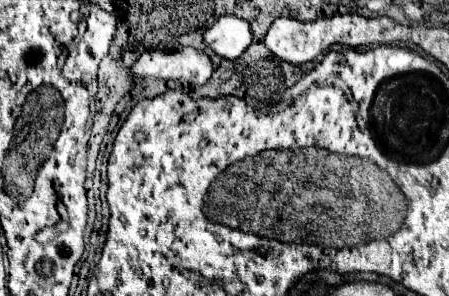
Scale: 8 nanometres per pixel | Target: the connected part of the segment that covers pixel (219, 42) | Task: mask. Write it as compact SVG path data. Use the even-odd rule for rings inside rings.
M225 14L221 16L207 32L205 32L205 44L227 60L237 60L251 44L251 24L243 18Z

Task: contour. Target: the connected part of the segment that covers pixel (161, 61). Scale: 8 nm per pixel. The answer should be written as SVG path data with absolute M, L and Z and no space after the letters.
M183 48L175 52L149 50L139 56L131 72L143 78L185 80L191 84L205 84L213 74L211 58L197 48Z

